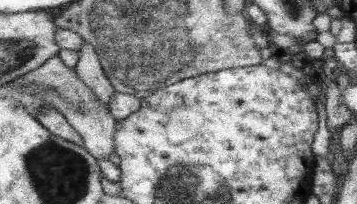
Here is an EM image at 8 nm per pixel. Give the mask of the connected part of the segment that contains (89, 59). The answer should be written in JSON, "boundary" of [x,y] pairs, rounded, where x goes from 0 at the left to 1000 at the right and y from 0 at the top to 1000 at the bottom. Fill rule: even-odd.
{"boundary":[[[244,206],[224,235],[221,289],[207,338],[305,534],[308,490],[328,441],[300,373],[289,309],[280,299],[280,265],[255,211]]]}

